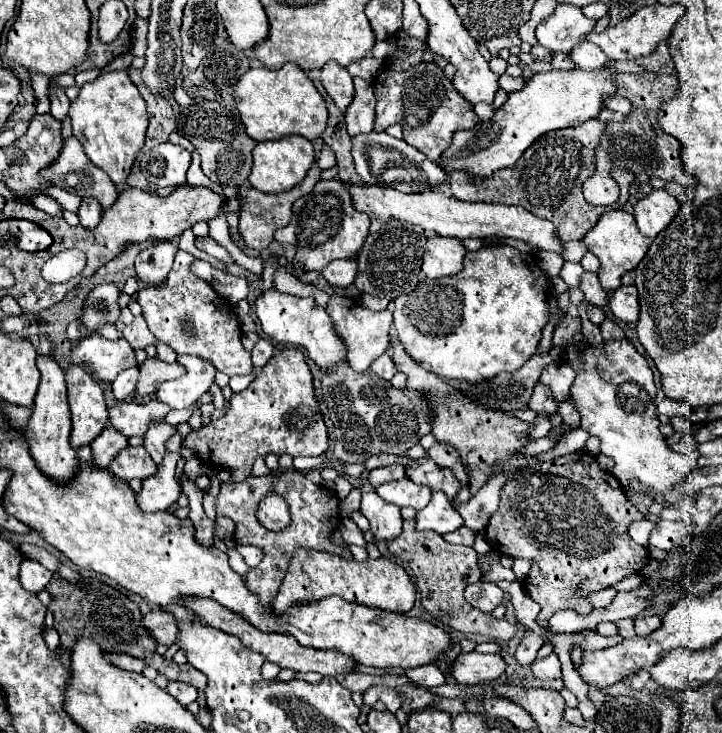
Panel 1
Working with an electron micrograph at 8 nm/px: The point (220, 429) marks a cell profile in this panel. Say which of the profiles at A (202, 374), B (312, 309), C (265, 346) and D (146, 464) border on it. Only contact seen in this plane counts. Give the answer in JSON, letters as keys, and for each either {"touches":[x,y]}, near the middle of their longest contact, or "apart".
{"A":"apart","B":{"touches":[296,346]},"C":{"touches":[267,362]},"D":"apart"}

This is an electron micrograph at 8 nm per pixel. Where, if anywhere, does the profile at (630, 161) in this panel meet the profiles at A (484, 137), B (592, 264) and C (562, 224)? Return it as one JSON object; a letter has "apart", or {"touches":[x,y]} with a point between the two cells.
{"A":{"touches":[614,84]},"B":"apart","C":{"touches":[598,145]}}

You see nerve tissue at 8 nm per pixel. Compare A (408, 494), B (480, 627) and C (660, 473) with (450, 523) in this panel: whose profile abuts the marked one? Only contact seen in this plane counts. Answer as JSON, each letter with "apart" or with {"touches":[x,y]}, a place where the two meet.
{"A":{"touches":[427,504]},"B":{"touches":[426,530]},"C":"apart"}

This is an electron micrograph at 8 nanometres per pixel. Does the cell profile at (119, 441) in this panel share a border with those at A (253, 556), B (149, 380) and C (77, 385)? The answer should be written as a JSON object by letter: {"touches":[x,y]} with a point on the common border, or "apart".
{"A":"apart","B":"apart","C":{"touches":[97,436]}}

